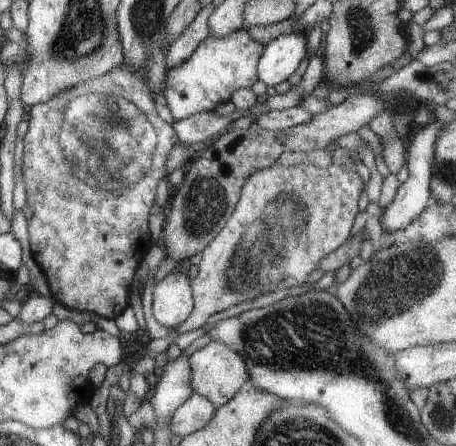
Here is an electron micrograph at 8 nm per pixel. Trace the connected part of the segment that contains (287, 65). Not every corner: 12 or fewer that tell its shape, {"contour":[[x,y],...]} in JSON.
{"contour":[[306,33],[271,40],[256,72],[277,87],[308,56]]}

